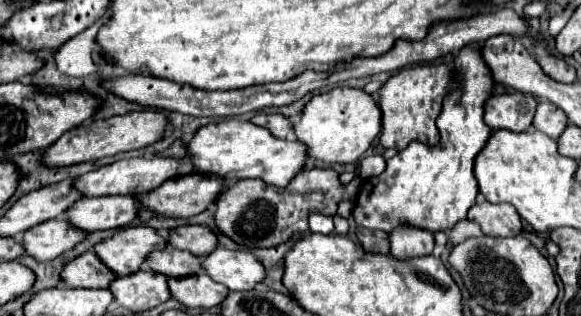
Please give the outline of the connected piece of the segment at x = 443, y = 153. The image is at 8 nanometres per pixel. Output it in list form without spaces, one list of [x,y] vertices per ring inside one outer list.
[[[463,48],[463,50],[455,56],[453,70],[457,72],[457,76],[459,76],[459,80],[461,80],[461,88],[457,88],[457,90],[449,92],[449,94],[447,94],[447,98],[445,98],[445,102],[443,102],[443,112],[441,112],[441,114],[439,114],[439,118],[437,118],[437,128],[439,128],[439,132],[441,132],[441,140],[439,140],[437,148],[431,148],[431,146],[421,144],[421,142],[411,142],[405,150],[401,150],[401,152],[397,152],[393,158],[389,158],[389,160],[387,160],[387,168],[385,168],[385,172],[383,172],[381,176],[377,176],[377,182],[375,182],[373,190],[371,190],[371,192],[361,194],[361,188],[359,188],[359,194],[357,194],[357,200],[355,200],[355,208],[353,208],[353,218],[355,218],[357,226],[369,228],[369,230],[383,230],[383,232],[387,232],[387,234],[389,234],[393,228],[401,226],[401,224],[407,224],[407,226],[417,226],[417,228],[423,228],[423,230],[429,230],[429,232],[439,232],[439,230],[447,232],[447,230],[451,230],[451,228],[453,228],[459,220],[467,218],[467,210],[475,204],[475,196],[477,196],[477,192],[479,192],[479,188],[477,188],[477,180],[475,180],[475,176],[473,176],[473,160],[475,160],[475,156],[479,154],[479,150],[485,146],[485,142],[487,142],[487,138],[489,138],[489,134],[491,134],[489,126],[483,122],[483,104],[485,104],[485,100],[491,96],[493,76],[491,76],[491,72],[489,72],[487,64],[481,60],[479,48]]]

